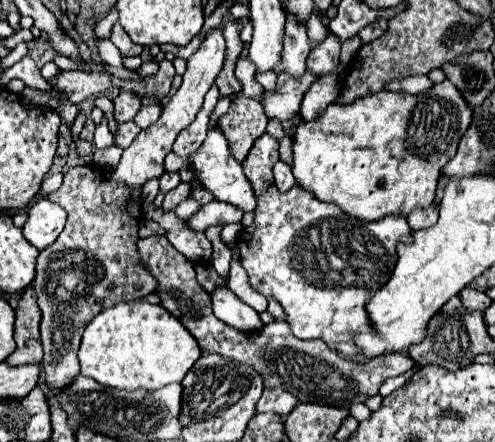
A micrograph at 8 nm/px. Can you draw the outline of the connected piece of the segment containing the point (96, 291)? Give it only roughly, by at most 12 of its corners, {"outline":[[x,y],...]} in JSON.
{"outline":[[208,31],[160,119],[116,169],[72,167],[40,251],[44,383],[80,373],[86,323],[154,293],[136,243],[142,187],[222,69]]}

